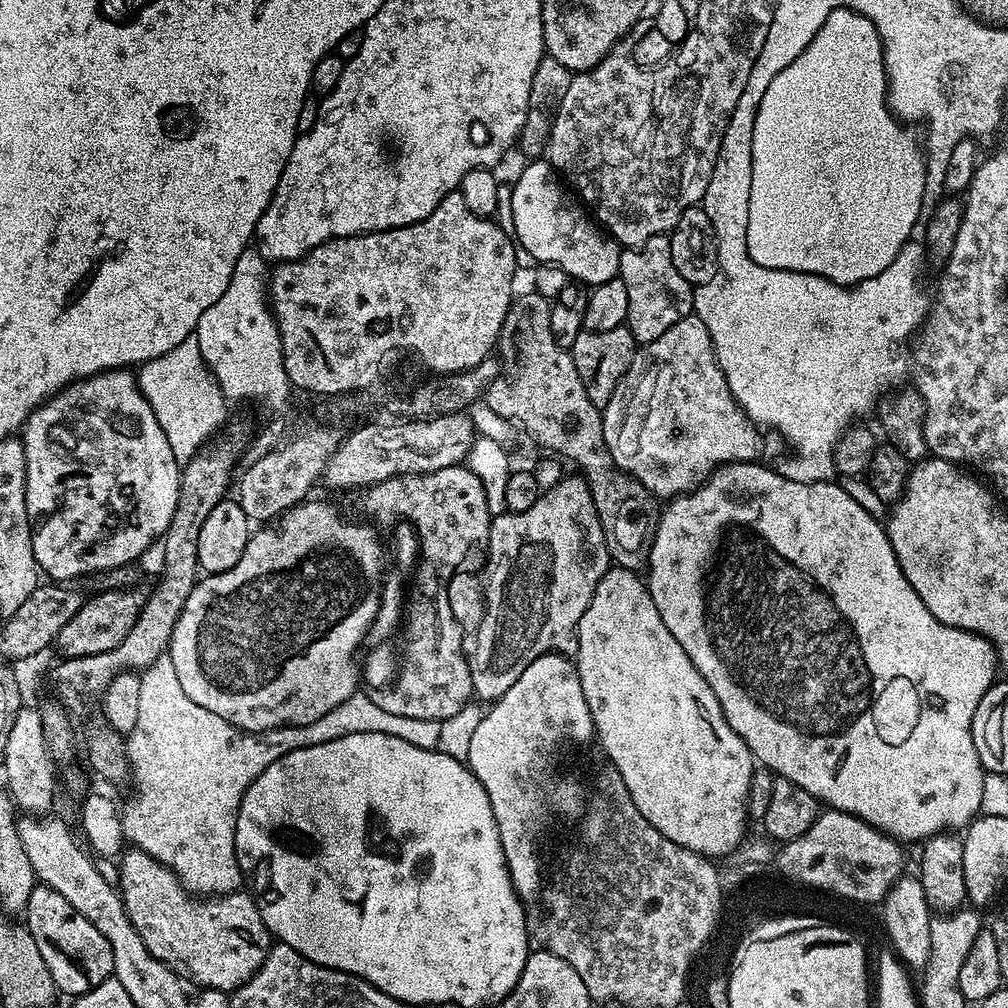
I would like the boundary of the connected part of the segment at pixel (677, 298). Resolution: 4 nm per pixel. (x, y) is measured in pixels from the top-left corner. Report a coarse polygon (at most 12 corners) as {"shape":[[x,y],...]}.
{"shape":[[667,235],[620,253],[640,346],[694,312]]}

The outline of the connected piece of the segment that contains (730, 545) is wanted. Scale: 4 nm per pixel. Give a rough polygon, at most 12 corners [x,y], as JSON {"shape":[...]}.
{"shape":[[839,483],[663,505],[666,630],[779,779],[971,825],[996,648]]}

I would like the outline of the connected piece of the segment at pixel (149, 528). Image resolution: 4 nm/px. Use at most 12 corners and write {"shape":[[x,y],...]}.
{"shape":[[131,371],[69,384],[22,441],[49,581],[139,561],[182,466]]}

